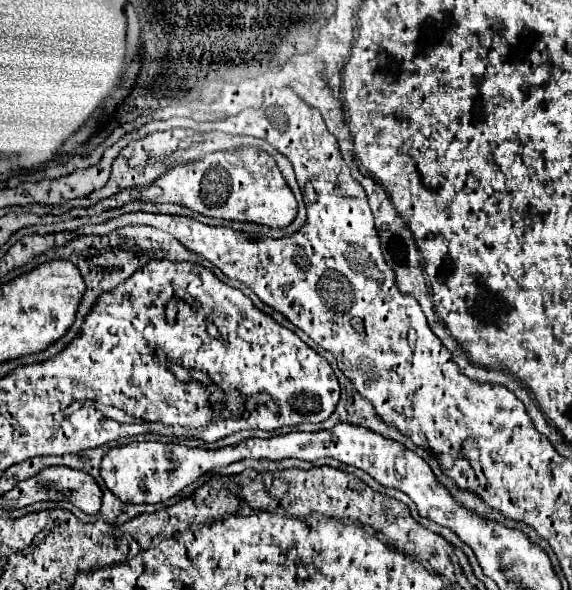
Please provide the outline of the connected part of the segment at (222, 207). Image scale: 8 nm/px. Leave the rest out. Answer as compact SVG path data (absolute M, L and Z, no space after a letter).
M238 148L236 152L206 154L196 162L186 162L166 170L160 178L156 178L156 184L160 184L158 188L162 202L182 204L212 218L242 220L282 228L294 220L298 208L292 190L276 166L276 160L264 150Z

